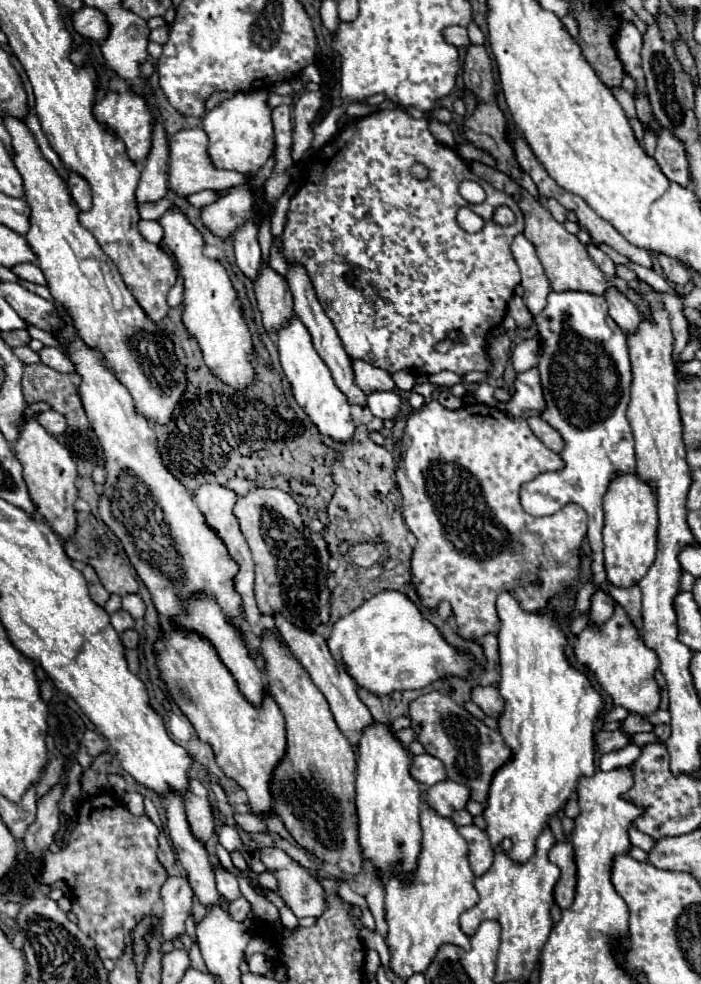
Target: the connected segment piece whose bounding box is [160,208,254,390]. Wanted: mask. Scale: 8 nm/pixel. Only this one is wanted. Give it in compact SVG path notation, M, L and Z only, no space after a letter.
M176 208L168 210L160 218L160 224L164 226L164 242L172 248L180 264L180 274L184 276L184 324L188 332L198 340L208 368L222 382L242 390L246 384L252 382L254 374L250 356L252 338L238 308L236 292L230 284L230 278L220 262L202 256L202 234L186 220L182 212L178 212Z

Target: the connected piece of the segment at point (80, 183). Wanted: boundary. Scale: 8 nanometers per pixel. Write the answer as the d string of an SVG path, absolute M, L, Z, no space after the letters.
M70 174L66 182L68 182L68 188L70 188L70 194L72 194L72 198L74 198L76 208L78 208L80 212L90 210L90 206L92 206L92 196L90 196L90 188L88 188L86 180L84 180L82 176L78 176L78 174Z

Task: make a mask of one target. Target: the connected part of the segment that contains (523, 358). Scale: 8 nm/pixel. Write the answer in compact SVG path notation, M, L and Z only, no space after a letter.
M534 336L534 338L518 344L512 350L510 360L512 360L512 366L516 372L524 372L538 364L538 356L540 356L540 340L538 340L538 336Z

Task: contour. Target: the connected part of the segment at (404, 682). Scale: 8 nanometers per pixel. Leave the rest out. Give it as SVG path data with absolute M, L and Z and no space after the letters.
M384 590L376 596L372 596L370 600L366 600L360 608L356 608L348 616L340 618L332 626L332 634L328 638L328 648L330 648L332 656L336 658L336 662L340 662L348 670L348 674L356 680L356 684L376 696L384 696L394 690L424 688L430 682L450 676L450 674L468 678L470 668L474 664L466 654L460 654L450 644L446 644L444 638L440 636L440 632L436 630L436 626L430 624L426 618L422 618L416 604L410 602L398 590Z

